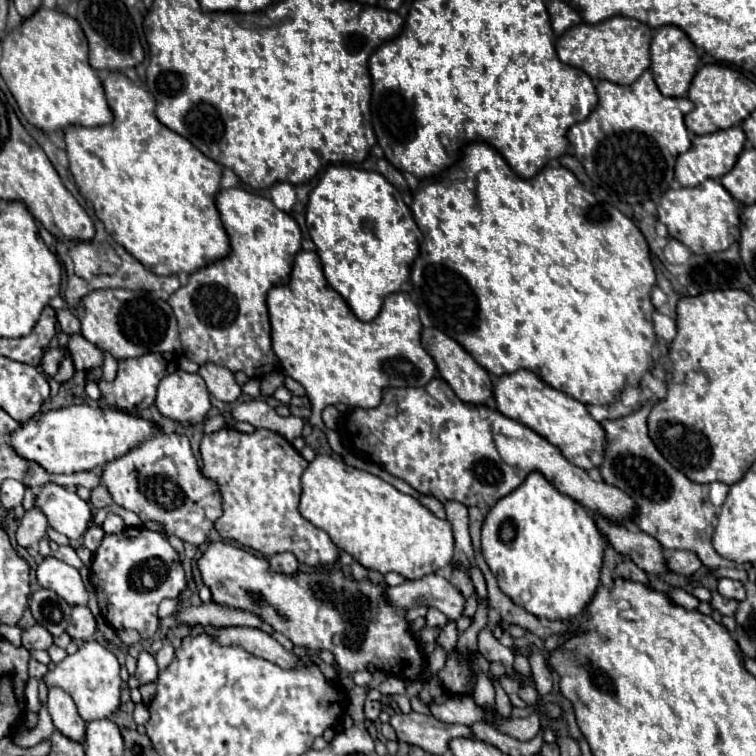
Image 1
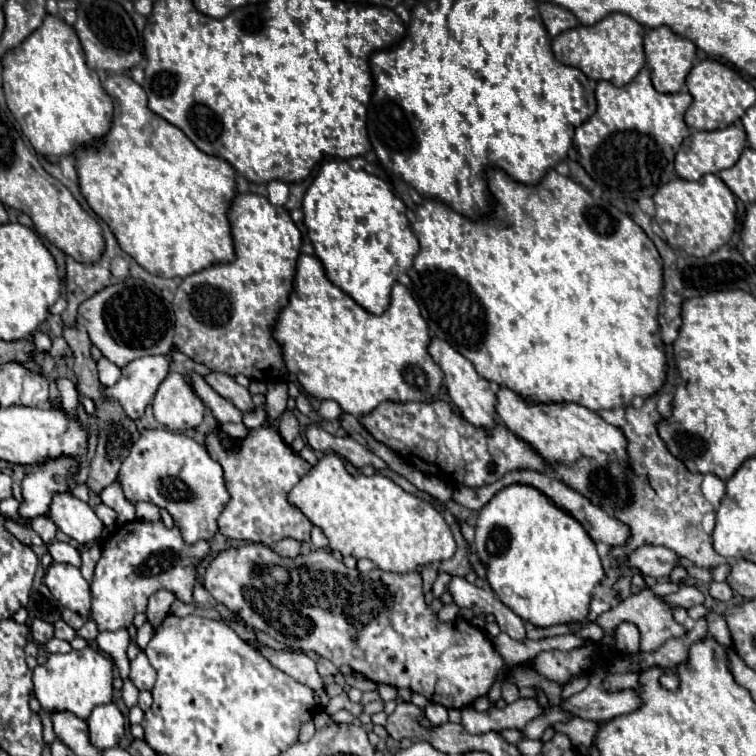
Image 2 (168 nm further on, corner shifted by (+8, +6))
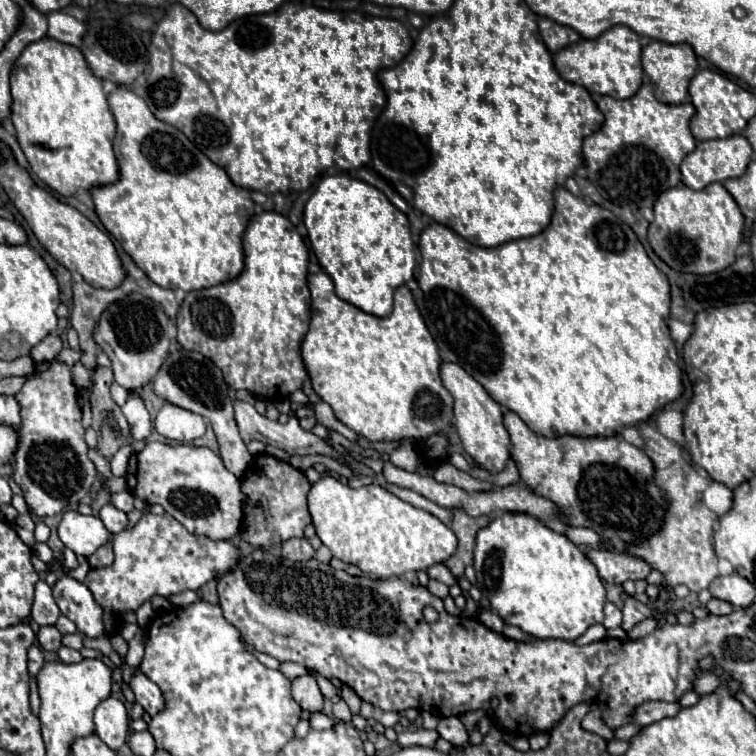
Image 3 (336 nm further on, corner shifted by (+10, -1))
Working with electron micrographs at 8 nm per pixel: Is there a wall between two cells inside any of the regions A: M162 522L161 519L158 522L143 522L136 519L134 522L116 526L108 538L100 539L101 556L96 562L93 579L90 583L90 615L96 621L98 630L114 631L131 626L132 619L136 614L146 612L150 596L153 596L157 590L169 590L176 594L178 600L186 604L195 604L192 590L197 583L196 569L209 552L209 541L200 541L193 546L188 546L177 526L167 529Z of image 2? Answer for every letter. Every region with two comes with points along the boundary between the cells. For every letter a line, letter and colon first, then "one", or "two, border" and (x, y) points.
A: one

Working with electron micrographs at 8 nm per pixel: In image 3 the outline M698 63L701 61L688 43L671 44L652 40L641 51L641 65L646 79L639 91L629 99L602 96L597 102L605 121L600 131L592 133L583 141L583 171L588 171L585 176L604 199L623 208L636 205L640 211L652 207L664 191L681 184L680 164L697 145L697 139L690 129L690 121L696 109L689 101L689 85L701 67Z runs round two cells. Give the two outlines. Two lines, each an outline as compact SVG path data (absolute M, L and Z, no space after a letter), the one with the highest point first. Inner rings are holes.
M652 40L642 48L641 65L646 79L652 82L655 97L660 103L678 105L689 101L689 85L697 70L700 69L700 59L697 58L694 48L688 43L663 43Z
M644 79L639 91L629 99L602 96L597 106L605 121L600 131L592 133L583 141L583 171L588 171L585 176L595 185L600 195L611 203L623 208L632 208L636 205L639 211L652 207L661 193L681 184L680 164L684 157L696 148L697 139L690 129L690 121L696 114L694 105L691 101L678 105L660 103L655 97L652 82Z

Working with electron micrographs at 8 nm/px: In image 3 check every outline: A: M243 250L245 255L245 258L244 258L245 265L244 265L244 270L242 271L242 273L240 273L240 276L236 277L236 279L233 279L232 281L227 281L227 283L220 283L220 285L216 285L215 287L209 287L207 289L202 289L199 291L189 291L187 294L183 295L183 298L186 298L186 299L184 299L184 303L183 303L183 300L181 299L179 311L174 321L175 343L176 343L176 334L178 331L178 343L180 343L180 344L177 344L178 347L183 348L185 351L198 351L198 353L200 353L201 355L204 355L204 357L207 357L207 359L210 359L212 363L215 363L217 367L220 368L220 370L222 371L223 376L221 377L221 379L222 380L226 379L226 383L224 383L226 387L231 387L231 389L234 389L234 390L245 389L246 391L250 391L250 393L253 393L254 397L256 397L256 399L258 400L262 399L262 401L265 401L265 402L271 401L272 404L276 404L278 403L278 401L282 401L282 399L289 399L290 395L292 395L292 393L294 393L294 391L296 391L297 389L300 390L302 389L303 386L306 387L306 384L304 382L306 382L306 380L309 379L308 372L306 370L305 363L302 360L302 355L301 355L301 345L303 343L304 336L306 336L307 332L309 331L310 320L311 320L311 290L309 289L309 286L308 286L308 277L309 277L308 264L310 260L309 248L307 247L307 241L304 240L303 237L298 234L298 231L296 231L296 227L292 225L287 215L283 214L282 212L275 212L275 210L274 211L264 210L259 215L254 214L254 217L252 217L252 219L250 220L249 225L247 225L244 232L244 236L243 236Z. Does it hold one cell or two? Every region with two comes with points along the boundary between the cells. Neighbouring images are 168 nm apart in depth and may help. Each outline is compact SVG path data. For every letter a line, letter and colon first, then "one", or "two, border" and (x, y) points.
A: one

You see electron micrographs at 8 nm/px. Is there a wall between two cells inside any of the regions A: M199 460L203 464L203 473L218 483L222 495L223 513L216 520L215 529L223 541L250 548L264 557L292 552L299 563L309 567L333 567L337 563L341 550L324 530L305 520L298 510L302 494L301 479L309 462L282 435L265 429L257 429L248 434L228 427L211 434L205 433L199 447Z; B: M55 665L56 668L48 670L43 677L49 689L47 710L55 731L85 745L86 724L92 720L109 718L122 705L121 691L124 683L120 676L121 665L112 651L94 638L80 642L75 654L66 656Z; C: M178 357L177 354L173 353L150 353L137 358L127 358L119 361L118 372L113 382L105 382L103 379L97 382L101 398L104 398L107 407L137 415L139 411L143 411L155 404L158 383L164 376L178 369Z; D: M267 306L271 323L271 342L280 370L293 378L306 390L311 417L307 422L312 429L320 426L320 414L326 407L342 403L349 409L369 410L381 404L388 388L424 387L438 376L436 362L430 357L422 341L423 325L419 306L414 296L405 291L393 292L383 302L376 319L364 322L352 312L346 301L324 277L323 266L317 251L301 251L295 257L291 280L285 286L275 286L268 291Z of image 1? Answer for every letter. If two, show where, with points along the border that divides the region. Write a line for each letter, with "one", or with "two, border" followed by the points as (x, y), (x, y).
A: one
B: two, border (48, 688), (60, 687), (71, 698), (77, 713), (86, 723)
C: one
D: one

